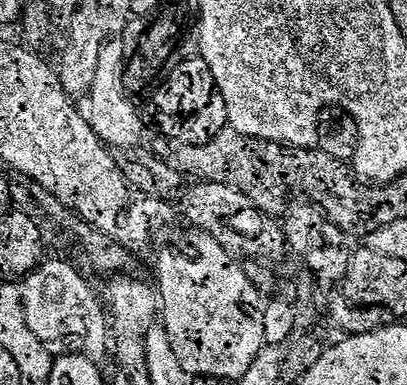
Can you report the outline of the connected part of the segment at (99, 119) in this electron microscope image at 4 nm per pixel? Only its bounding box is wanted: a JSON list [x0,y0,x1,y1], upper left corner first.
[84,38,146,148]

